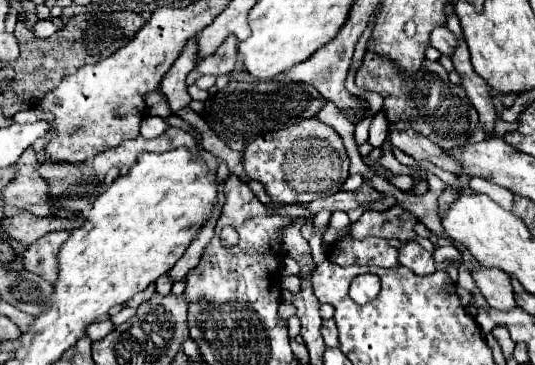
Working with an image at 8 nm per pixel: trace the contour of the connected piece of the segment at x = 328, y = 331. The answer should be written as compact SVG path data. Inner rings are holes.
M323 320L323 326L321 326L321 334L323 334L323 340L327 346L337 346L337 326L335 320Z

